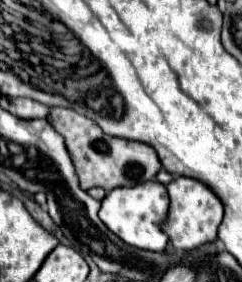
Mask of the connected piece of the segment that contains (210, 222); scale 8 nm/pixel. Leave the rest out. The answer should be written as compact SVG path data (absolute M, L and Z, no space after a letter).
M177 177L167 185L169 191L169 215L165 217L165 233L177 251L191 251L205 243L213 243L217 239L217 227L223 219L223 205L207 185L189 179Z

